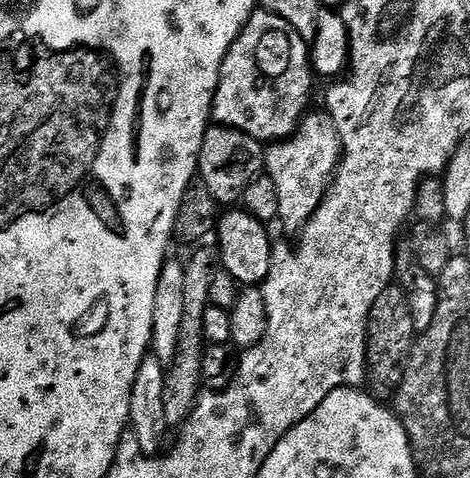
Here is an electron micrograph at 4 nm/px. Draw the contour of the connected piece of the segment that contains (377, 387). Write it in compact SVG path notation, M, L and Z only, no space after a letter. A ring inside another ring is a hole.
M391 284L384 288L384 292L380 292L374 309L370 311L370 329L366 340L368 390L379 400L393 399L402 384L404 359L408 354L407 344L413 343L416 338L414 314L409 306L409 296L397 284Z

